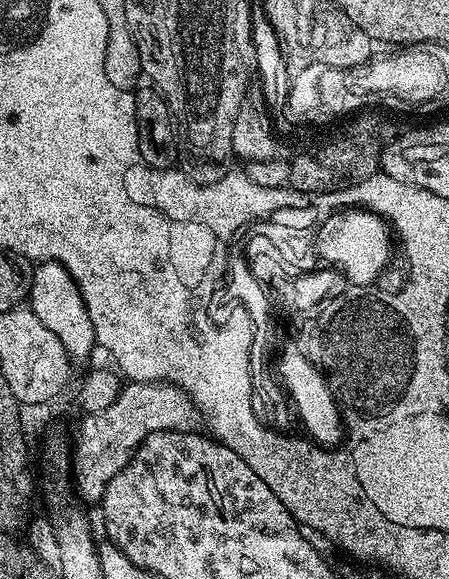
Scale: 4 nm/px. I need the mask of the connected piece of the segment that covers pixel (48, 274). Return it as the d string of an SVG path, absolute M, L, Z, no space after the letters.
M42 261L33 268L30 307L34 315L38 315L38 319L42 319L42 323L46 323L46 327L50 327L50 331L54 331L58 339L62 339L62 347L66 347L73 362L86 360L92 349L97 348L94 323L90 323L82 291L70 271L57 261Z

